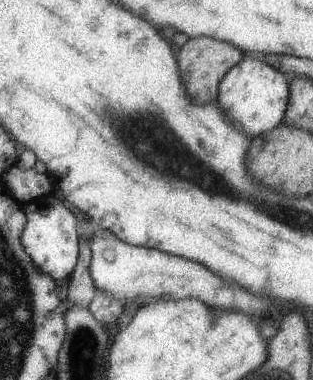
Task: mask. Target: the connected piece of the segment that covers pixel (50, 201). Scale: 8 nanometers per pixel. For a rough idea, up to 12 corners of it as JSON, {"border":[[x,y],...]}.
{"border":[[51,193],[24,203],[25,253],[54,282],[78,258],[73,214]]}

